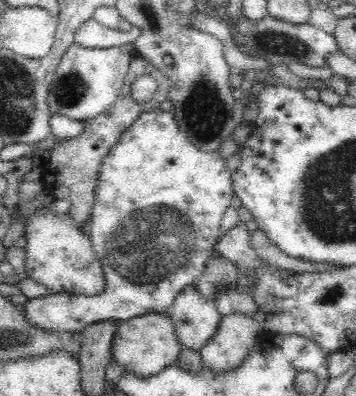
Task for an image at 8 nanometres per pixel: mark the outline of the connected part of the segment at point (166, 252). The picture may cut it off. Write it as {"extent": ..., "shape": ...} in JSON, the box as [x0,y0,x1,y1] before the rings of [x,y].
{"extent":[22,109,234,333],"shape":[[[159,109],[148,111],[138,115],[138,118],[121,134],[120,140],[111,148],[111,151],[103,158],[100,165],[98,182],[95,188],[95,201],[93,204],[90,224],[91,243],[93,244],[93,251],[99,256],[101,266],[104,271],[104,290],[100,294],[94,296],[86,296],[85,294],[76,295],[62,291],[59,293],[48,293],[45,296],[35,298],[26,298],[26,302],[22,304],[26,319],[42,329],[52,333],[57,332],[77,332],[81,331],[86,325],[100,322],[100,320],[111,320],[112,322],[122,322],[128,320],[132,316],[140,316],[146,312],[166,312],[170,308],[170,304],[174,302],[176,294],[183,290],[188,285],[194,285],[201,272],[205,269],[206,258],[212,250],[212,244],[219,238],[222,228],[222,219],[227,208],[232,206],[232,197],[234,191],[232,188],[231,174],[227,169],[224,157],[218,153],[217,150],[200,150],[198,146],[192,144],[187,136],[179,129],[178,123],[174,118],[173,112],[161,112]]]}

